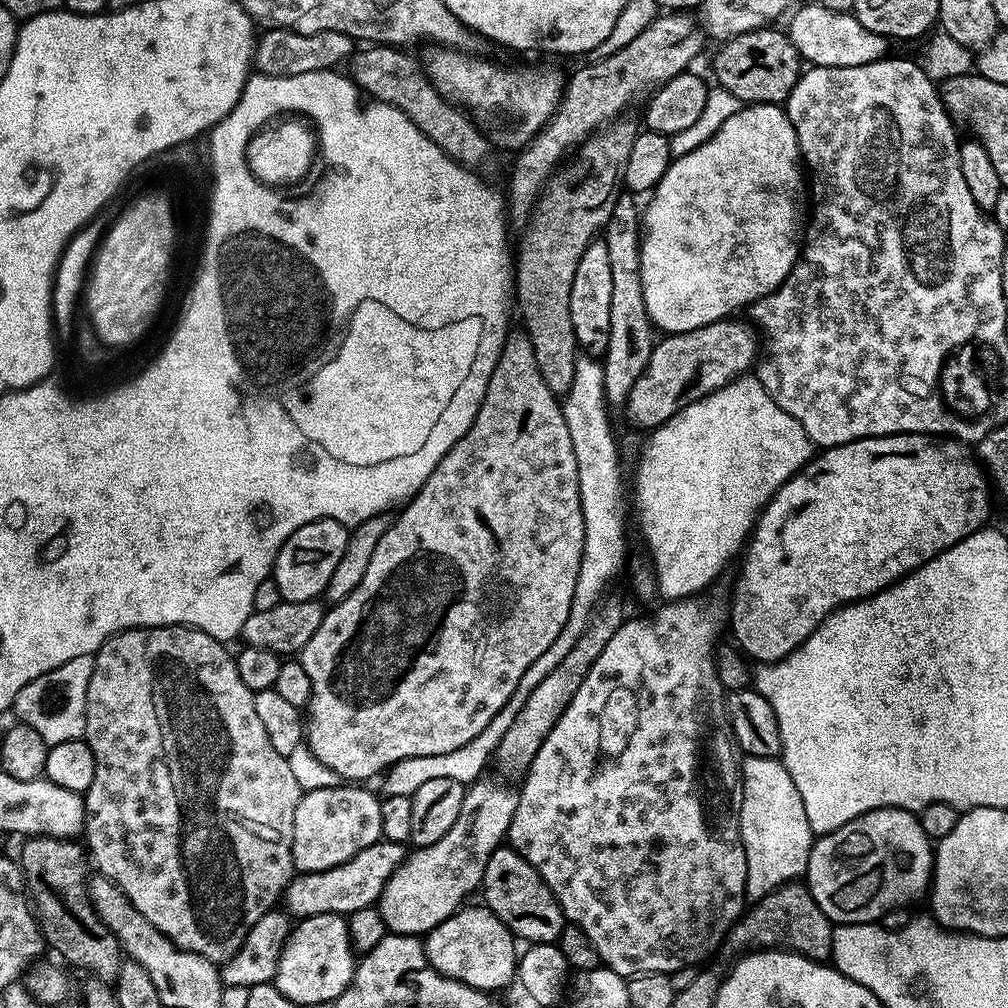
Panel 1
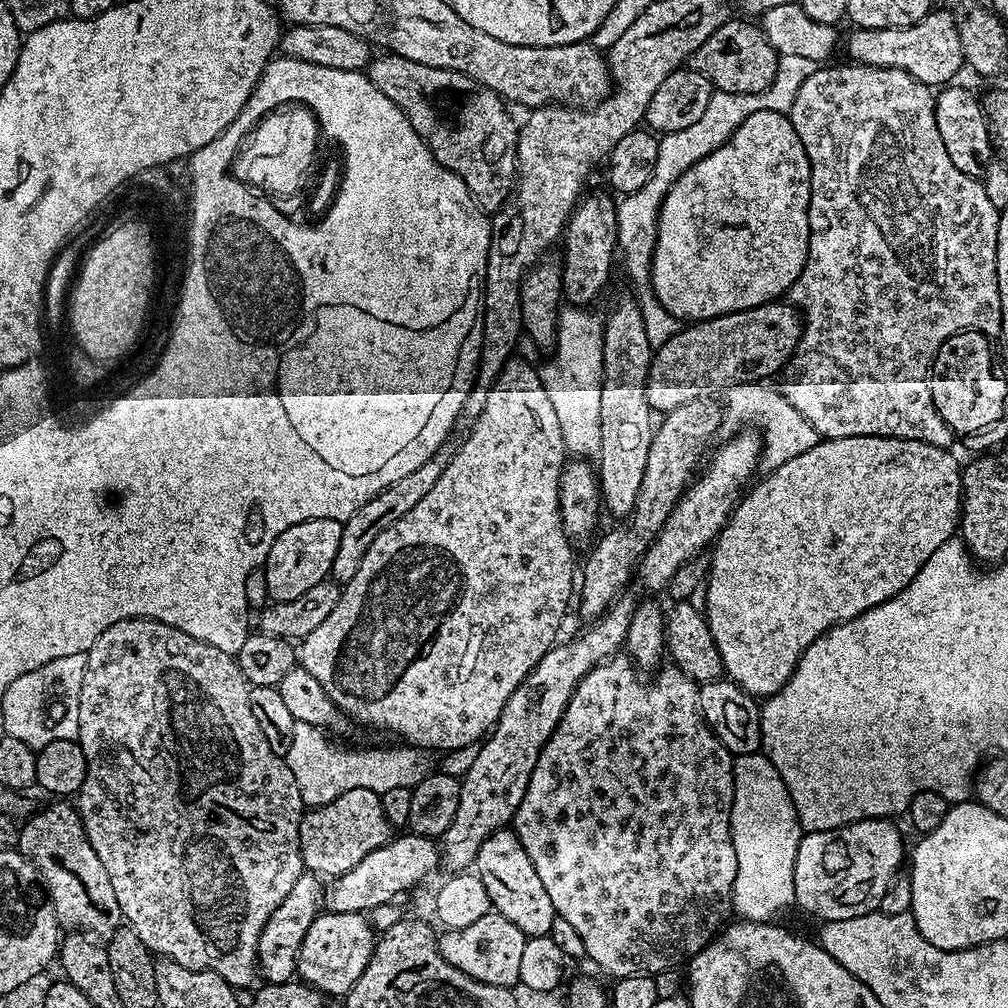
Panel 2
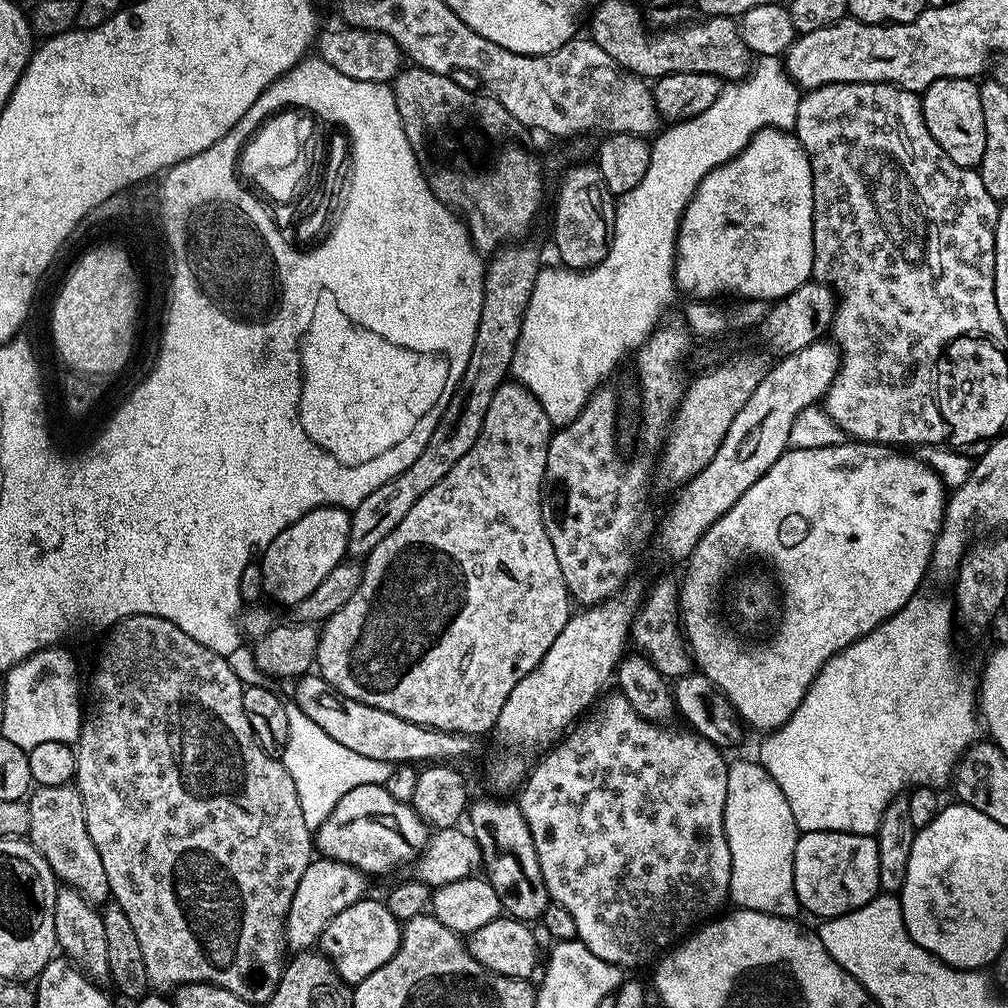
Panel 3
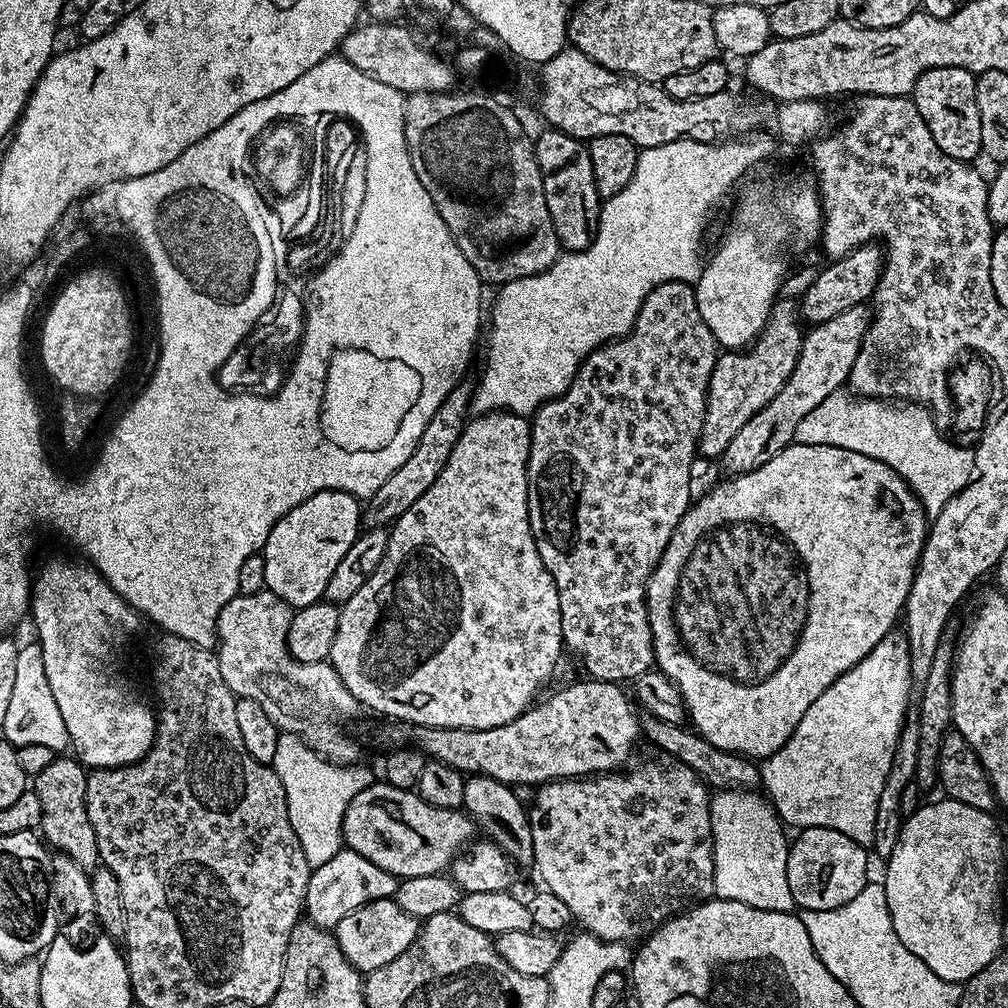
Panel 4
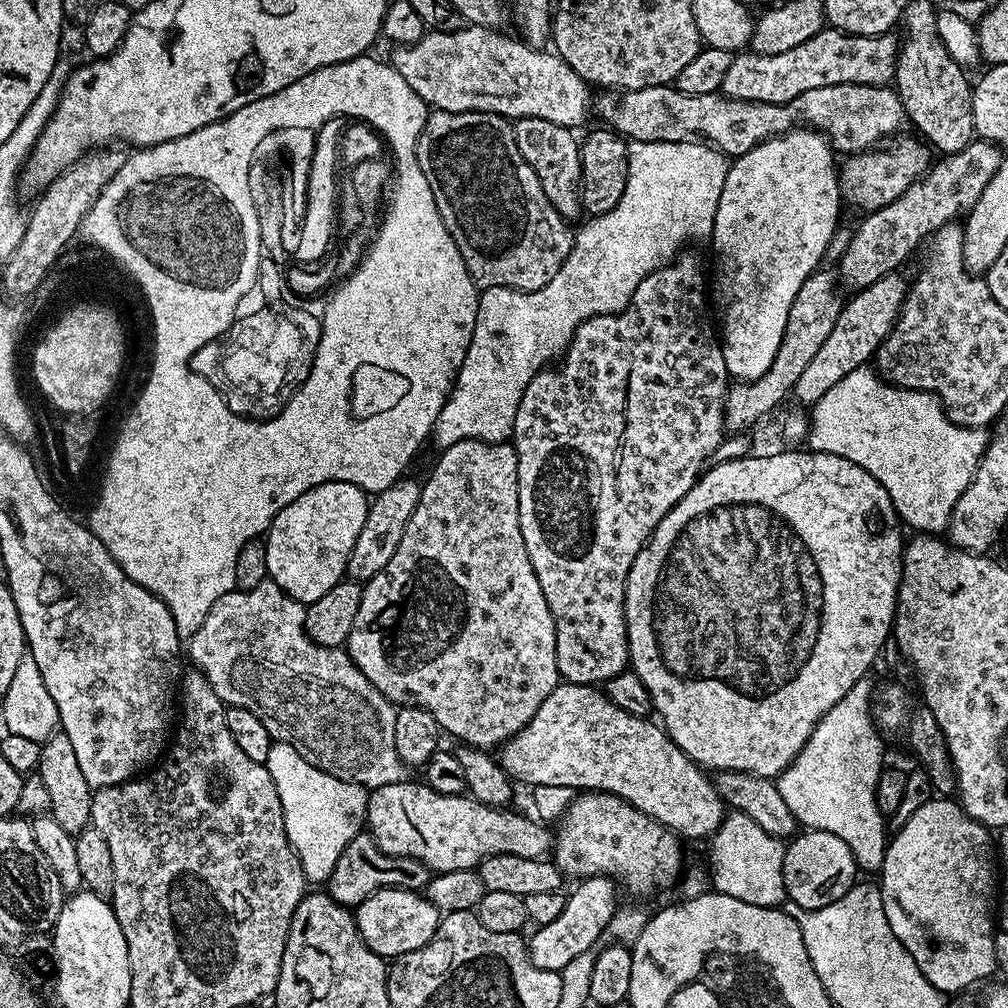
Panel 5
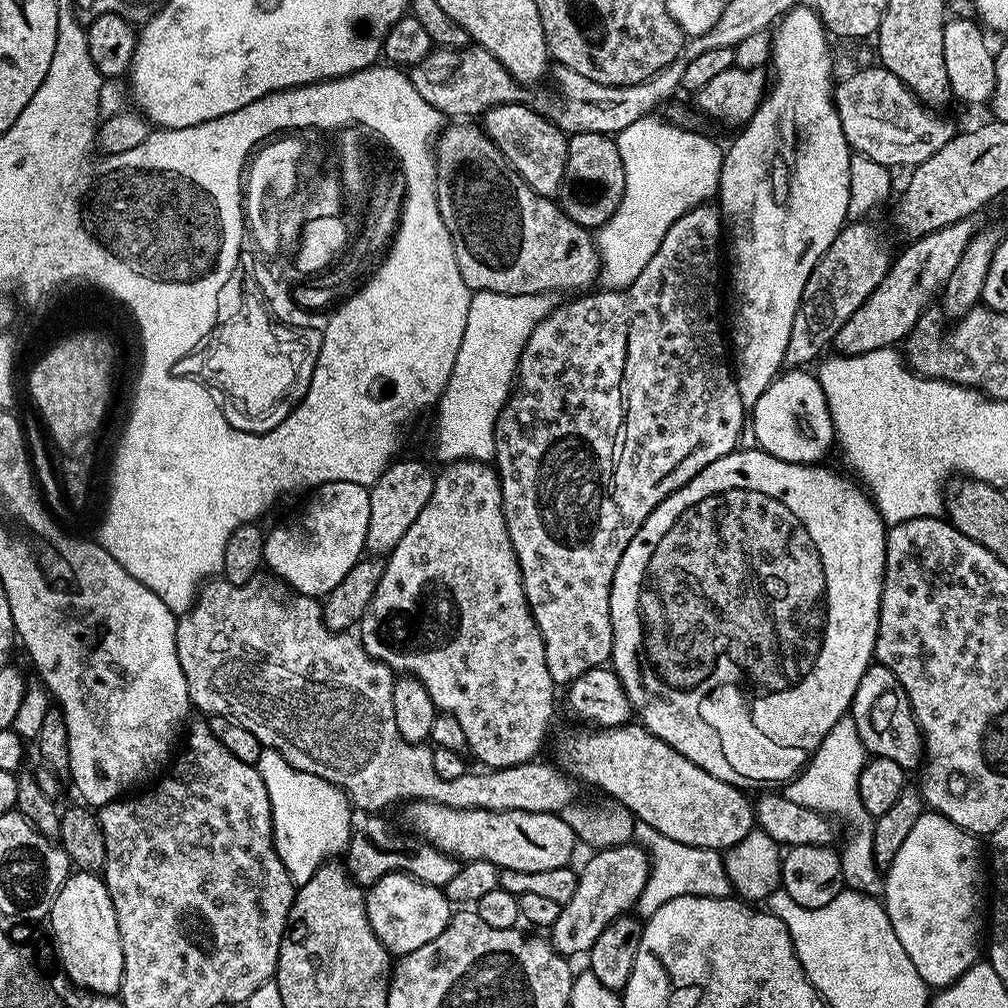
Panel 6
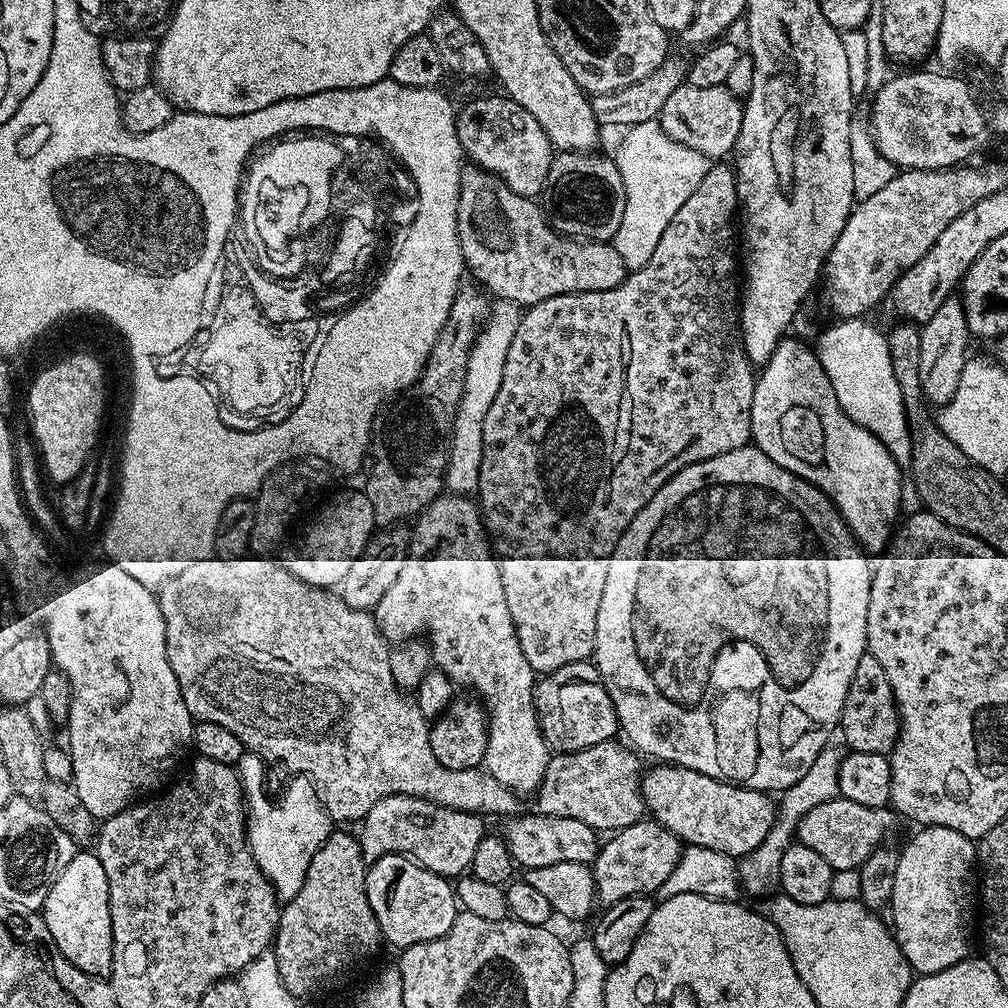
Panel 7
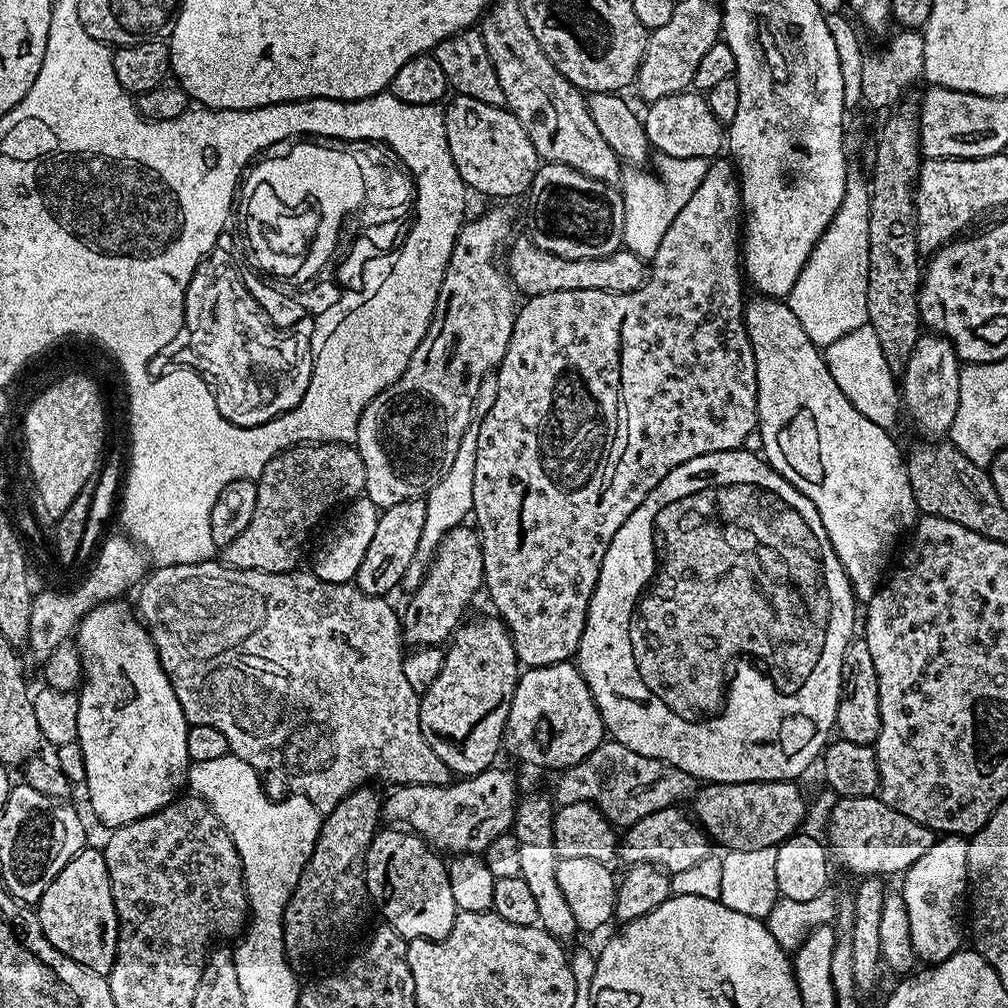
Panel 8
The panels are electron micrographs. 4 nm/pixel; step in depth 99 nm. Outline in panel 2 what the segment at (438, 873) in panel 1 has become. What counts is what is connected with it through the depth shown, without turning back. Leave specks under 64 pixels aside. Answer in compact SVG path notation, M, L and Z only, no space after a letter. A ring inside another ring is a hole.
M628 594L613 600L608 611L599 620L589 623L581 636L553 646L521 682L518 690L510 694L496 727L479 745L474 764L460 780L458 810L454 822L450 822L442 837L442 864L445 869L449 868L449 873L471 869L482 842L515 821L526 786L530 786L530 774L534 774L534 766L538 766L538 758L554 734L576 687L591 668L597 668L625 647L630 618L636 606L637 601L631 600Z

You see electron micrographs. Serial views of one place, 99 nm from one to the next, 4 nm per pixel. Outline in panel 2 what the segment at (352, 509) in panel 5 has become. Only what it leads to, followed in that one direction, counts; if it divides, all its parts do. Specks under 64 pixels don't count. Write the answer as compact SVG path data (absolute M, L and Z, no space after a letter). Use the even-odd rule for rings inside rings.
M314 518L298 522L298 526L290 526L290 530L282 530L274 546L270 546L270 554L262 565L269 597L273 601L302 598L306 590L311 590L313 586L318 586L318 582L329 579L334 554L338 554L338 542L342 542L343 529L341 521Z

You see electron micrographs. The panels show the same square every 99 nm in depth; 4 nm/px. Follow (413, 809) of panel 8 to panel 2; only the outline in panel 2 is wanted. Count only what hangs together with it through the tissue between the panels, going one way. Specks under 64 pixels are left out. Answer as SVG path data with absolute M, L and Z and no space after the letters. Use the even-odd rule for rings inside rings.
M304 871L298 878L294 890L282 898L282 906L266 918L266 926L258 938L256 963L263 979L270 984L286 984L296 976L296 963L302 946L302 938L306 938L306 930L310 930L310 922L319 916L324 903L324 888L321 877L315 872Z

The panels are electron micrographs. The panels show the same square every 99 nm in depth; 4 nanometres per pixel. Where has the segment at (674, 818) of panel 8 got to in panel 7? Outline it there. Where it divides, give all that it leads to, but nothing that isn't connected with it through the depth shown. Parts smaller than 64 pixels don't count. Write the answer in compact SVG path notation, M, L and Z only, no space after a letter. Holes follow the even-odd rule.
M651 818L634 822L634 826L626 826L621 832L611 833L601 843L600 852L590 865L596 883L597 901L609 906L628 896L659 893L662 882L666 882L674 866L678 866L681 851L680 839Z

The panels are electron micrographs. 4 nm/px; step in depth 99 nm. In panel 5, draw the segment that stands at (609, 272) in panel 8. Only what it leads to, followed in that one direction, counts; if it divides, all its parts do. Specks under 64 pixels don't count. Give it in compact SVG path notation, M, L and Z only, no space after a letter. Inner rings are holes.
M429 111L424 129L416 140L416 164L477 289L542 290L542 286L562 270L562 262L566 262L572 249L573 229L568 229L571 228L569 221L554 210L550 198L546 198L546 190L542 190L538 182L538 174L534 174L522 158L516 129L508 117L493 112Z

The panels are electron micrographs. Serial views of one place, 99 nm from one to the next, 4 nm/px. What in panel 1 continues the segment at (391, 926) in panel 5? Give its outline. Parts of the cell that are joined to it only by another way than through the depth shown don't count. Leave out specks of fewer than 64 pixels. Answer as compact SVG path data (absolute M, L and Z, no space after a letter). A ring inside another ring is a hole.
M318 914L303 917L297 924L300 925L289 931L288 940L278 958L275 986L283 996L290 998L290 1002L298 1002L302 1006L331 1005L347 990L358 963L347 919L338 914Z

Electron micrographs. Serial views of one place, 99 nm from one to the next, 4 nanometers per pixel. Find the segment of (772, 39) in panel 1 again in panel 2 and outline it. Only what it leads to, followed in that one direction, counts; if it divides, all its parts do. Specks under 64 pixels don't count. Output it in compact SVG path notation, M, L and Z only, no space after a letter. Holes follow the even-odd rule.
M730 18L698 50L693 54L690 66L696 72L701 72L717 92L729 92L730 94L758 94L764 92L774 83L774 74L778 70L780 56L770 46L770 42L764 36L763 27L756 28L751 19Z

